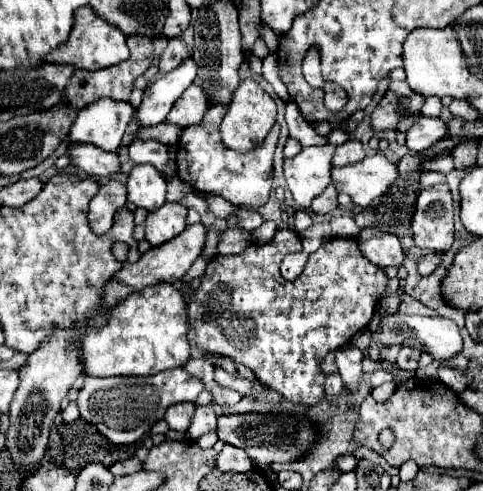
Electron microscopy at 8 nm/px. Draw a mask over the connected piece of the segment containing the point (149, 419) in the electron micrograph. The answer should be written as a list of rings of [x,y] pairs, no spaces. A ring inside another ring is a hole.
[[[183,367],[167,369],[151,377],[85,377],[81,393],[77,395],[77,405],[81,417],[95,425],[109,441],[115,445],[131,445],[161,421],[161,415],[169,405],[183,401],[195,403],[203,389],[201,381],[197,381],[197,377],[189,377]]]

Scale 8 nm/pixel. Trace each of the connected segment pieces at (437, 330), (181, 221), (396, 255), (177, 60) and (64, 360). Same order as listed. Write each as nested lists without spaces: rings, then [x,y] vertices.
[[[387,315],[379,317],[379,341],[391,347],[403,341],[419,345],[423,339],[439,339],[439,355],[451,359],[463,349],[463,339],[457,325],[443,317],[417,317],[417,315]]]
[[[165,203],[157,211],[151,211],[145,221],[145,239],[151,247],[163,245],[177,237],[187,227],[187,209],[181,203]]]
[[[367,227],[359,233],[359,249],[361,253],[377,267],[401,267],[403,265],[403,249],[395,235],[383,233],[379,229]]]
[[[169,39],[169,45],[159,59],[159,73],[169,73],[169,69],[181,65],[181,61],[189,59],[191,55],[193,51],[183,39]]]
[[[61,329],[51,333],[35,353],[27,357],[27,363],[19,369],[21,385],[13,397],[9,415],[11,415],[11,427],[7,431],[7,451],[11,453],[13,461],[17,465],[33,467],[37,465],[45,451],[49,441],[49,429],[53,425],[55,415],[59,413],[59,403],[67,395],[67,391],[73,387],[75,379],[83,375],[81,367],[81,335],[85,329]]]

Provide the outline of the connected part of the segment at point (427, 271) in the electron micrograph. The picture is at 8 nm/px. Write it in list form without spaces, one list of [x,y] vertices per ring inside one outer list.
[[[429,253],[429,255],[425,255],[419,261],[419,273],[423,277],[427,277],[427,275],[431,275],[439,267],[439,263],[441,263],[441,253]]]

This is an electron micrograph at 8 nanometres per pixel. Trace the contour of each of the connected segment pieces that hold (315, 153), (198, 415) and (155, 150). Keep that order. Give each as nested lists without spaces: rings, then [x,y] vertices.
[[[333,145],[309,147],[297,153],[293,159],[285,159],[285,181],[301,209],[309,209],[311,201],[331,183],[329,167],[333,151]]]
[[[195,405],[195,413],[193,413],[193,421],[189,425],[189,437],[195,441],[197,437],[201,437],[207,431],[215,431],[217,429],[217,417],[211,409],[211,405]]]
[[[141,139],[133,141],[129,145],[129,157],[135,163],[149,163],[149,165],[153,165],[163,175],[165,181],[177,177],[177,175],[167,173],[165,165],[169,161],[169,153],[167,153],[167,147],[163,143],[159,143],[159,141],[153,141],[153,139],[149,139],[149,141],[141,141]]]

